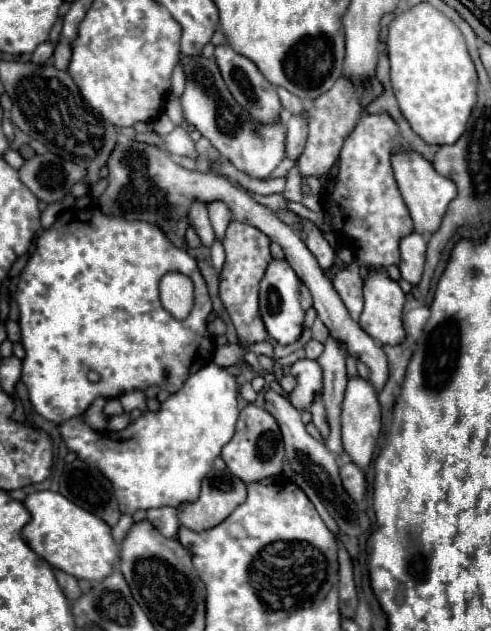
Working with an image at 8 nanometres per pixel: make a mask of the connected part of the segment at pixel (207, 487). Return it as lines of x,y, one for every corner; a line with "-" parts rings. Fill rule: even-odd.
212,470
202,480
202,492
196,502
178,506
182,526
200,532
224,522
236,506
246,500
246,484
228,470

